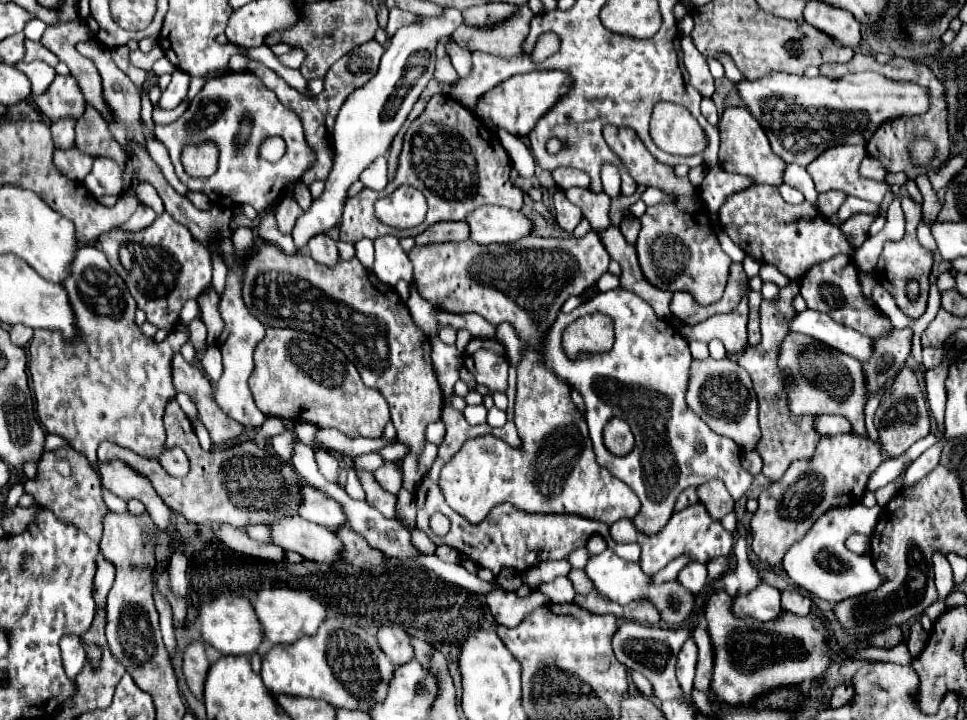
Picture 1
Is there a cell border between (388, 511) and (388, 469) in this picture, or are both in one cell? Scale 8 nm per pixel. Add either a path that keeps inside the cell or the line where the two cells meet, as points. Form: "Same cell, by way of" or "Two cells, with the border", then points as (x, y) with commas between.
Two cells, with the border (373, 472), (376, 481), (378, 481), (378, 483), (386, 491), (389, 491), (390, 493), (397, 495)

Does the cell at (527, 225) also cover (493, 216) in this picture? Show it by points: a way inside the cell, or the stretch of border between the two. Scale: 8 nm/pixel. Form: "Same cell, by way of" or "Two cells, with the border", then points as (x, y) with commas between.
Same cell, by way of (510, 223)

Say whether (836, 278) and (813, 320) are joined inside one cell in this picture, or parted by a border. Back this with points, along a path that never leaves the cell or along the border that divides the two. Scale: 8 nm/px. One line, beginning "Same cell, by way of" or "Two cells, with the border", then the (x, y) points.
Two cells, with the border (807, 308), (826, 313), (826, 315), (830, 315), (839, 324), (851, 327), (858, 333), (867, 335), (875, 340)

